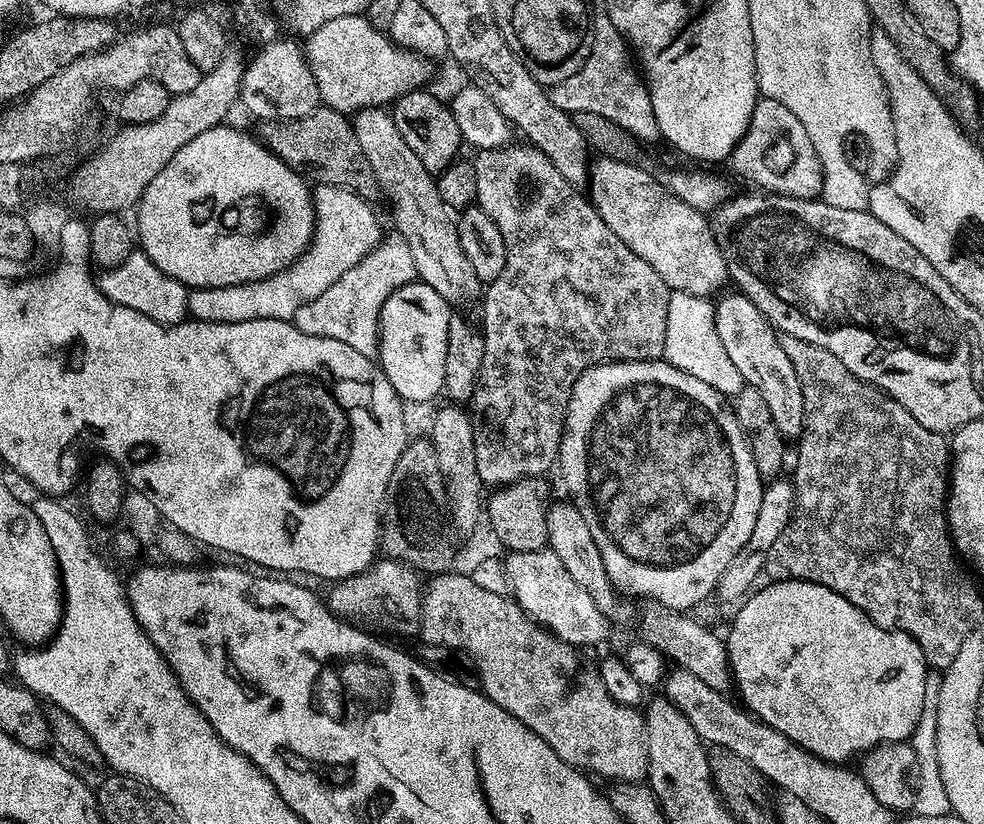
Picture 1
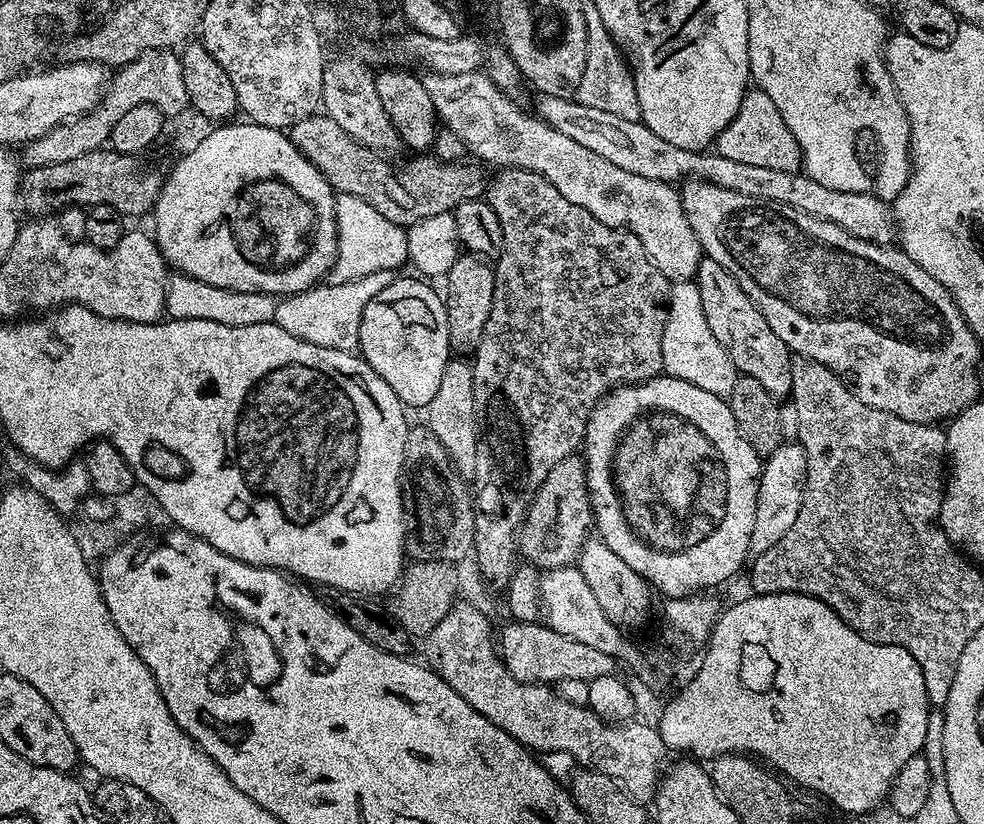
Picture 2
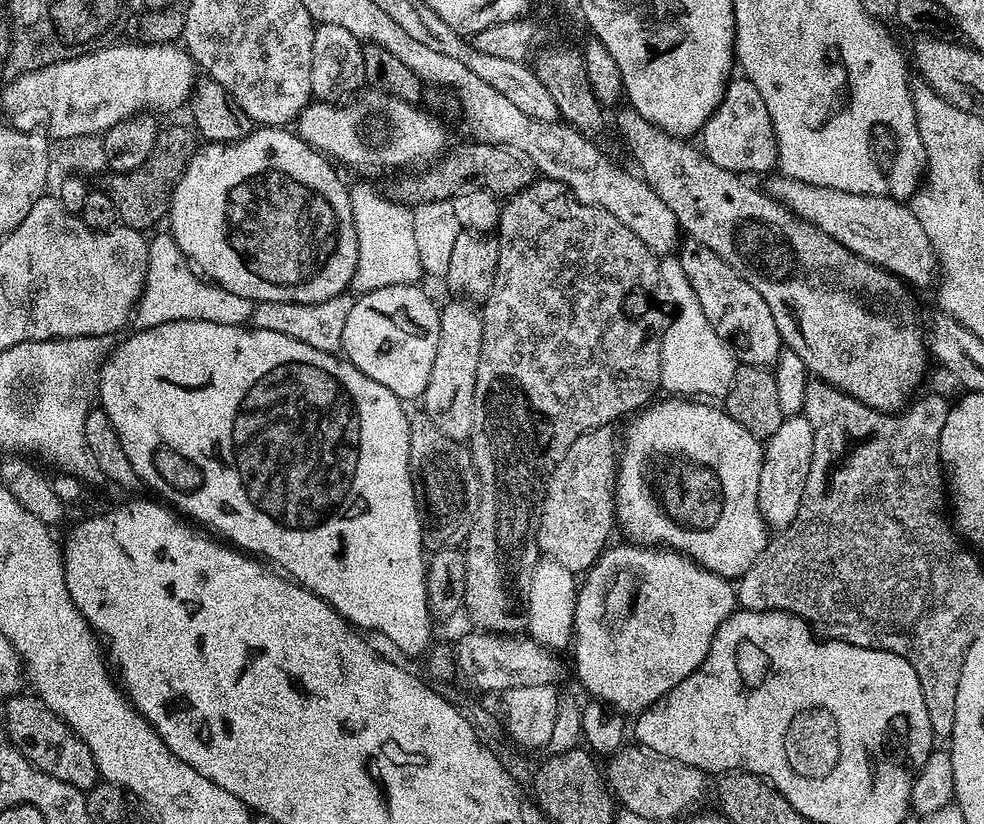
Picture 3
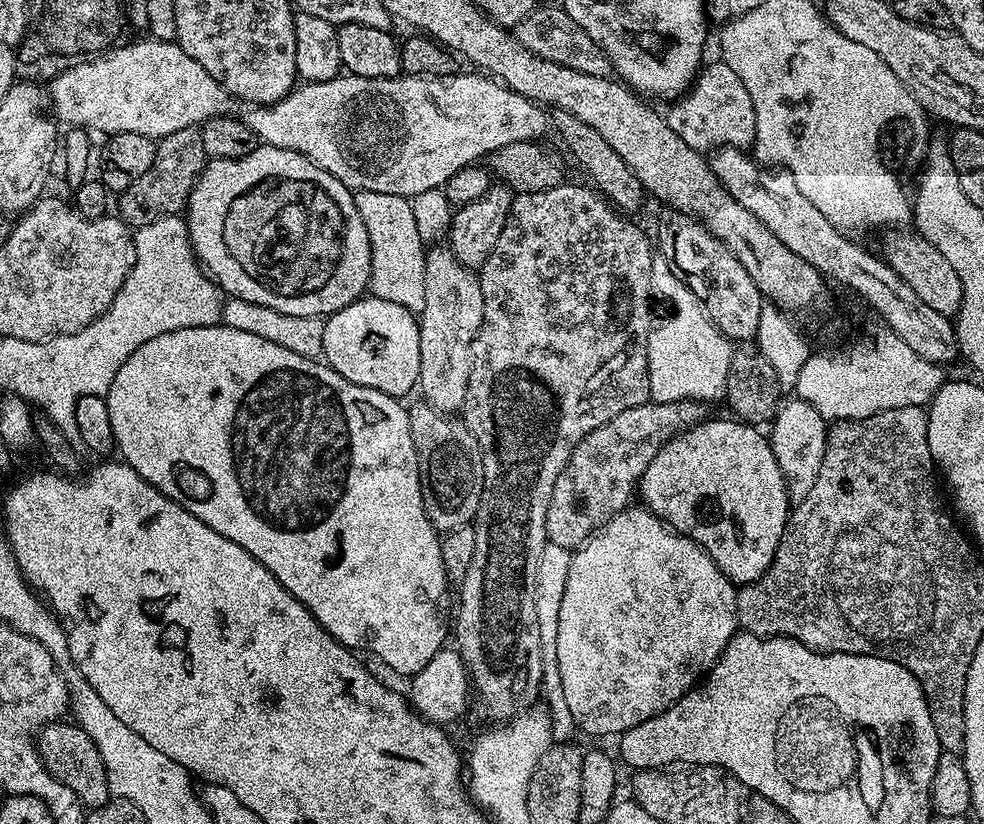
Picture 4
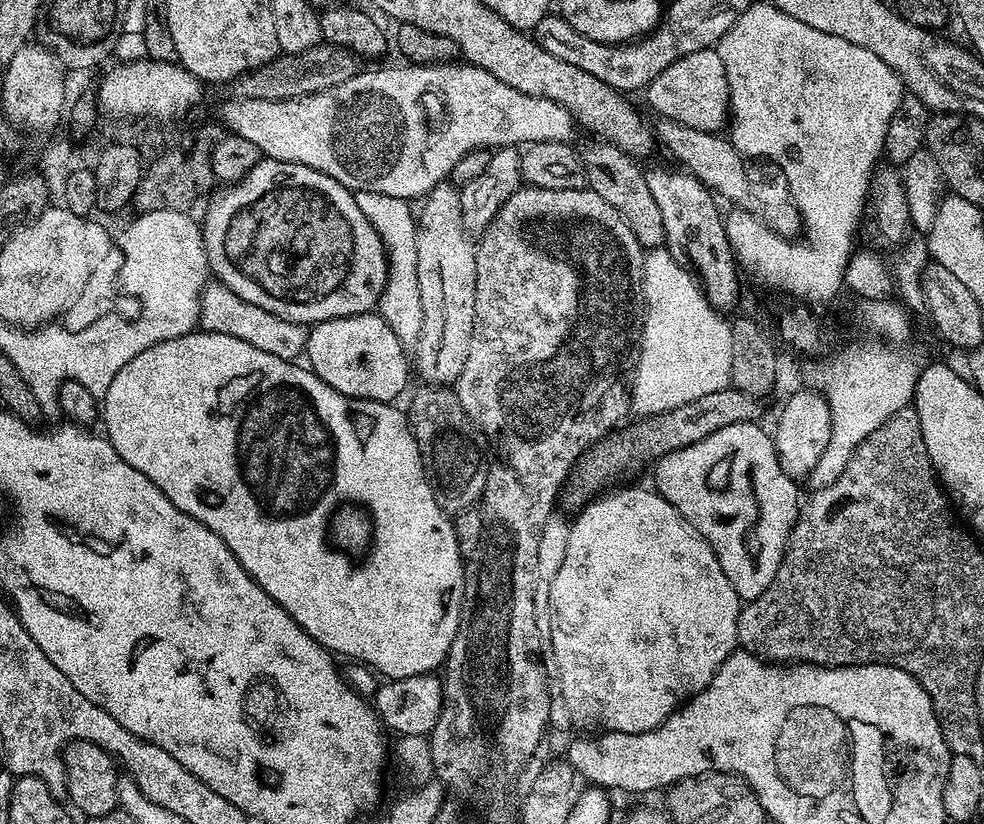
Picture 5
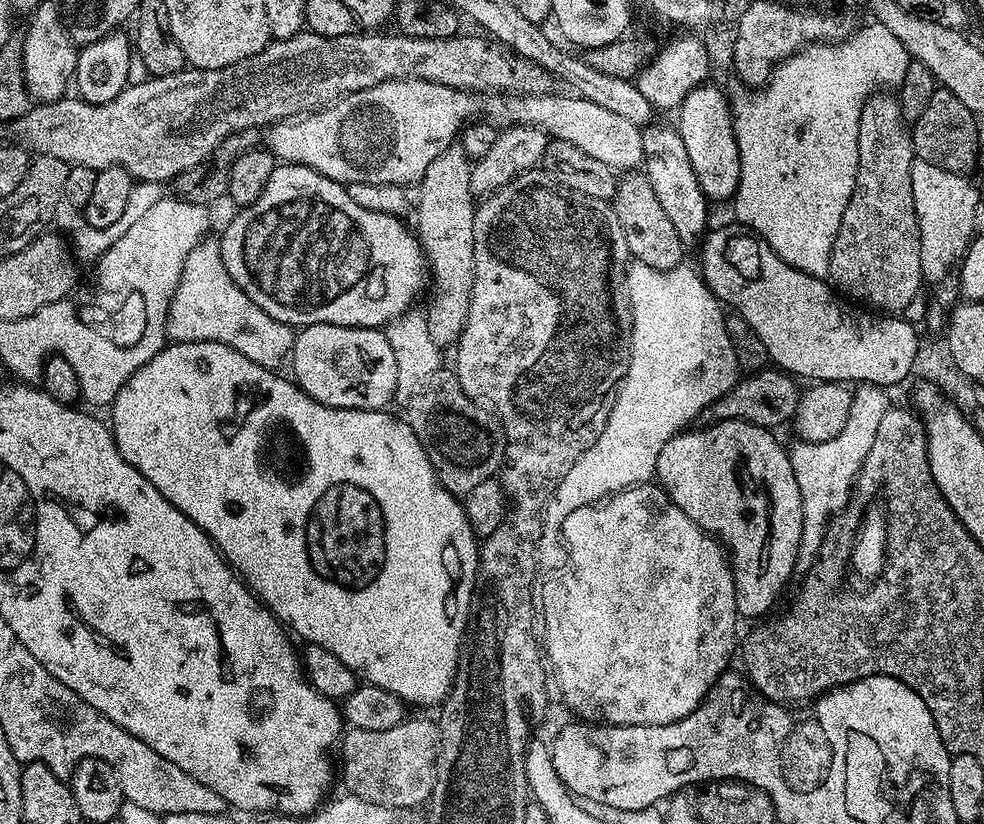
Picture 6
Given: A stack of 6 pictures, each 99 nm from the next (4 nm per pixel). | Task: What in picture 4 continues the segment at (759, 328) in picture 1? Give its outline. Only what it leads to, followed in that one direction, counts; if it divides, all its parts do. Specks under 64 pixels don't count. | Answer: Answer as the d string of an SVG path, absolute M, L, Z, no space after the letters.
M665 207L663 211L656 220L656 236L654 232L659 255L666 257L669 264L678 269L679 275L686 278L688 289L702 301L704 313L722 335L732 342L755 341L758 318L762 318L766 300L754 278L746 274L746 266L742 266L728 247L714 238L708 227L695 216L688 216L676 208Z

